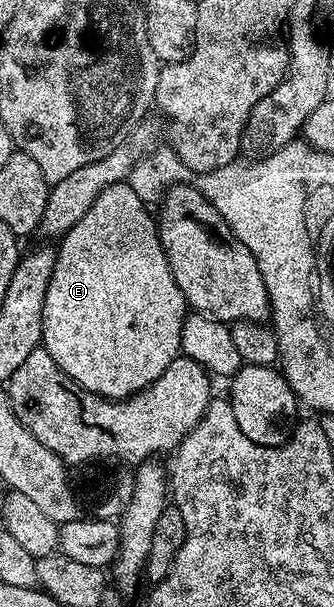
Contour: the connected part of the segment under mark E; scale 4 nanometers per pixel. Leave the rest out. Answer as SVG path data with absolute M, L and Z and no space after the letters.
M122 182L115 186L107 186L107 190L103 190L103 194L99 194L99 198L95 198L95 202L91 202L91 208L87 210L87 214L83 214L83 218L79 218L79 222L75 222L75 226L71 226L71 230L60 237L58 244L61 245L56 245L55 248L57 254L55 270L51 270L51 282L47 286L47 294L43 298L41 342L47 350L47 354L51 354L51 358L55 358L55 366L59 366L59 370L63 370L63 374L67 374L78 386L108 400L126 400L136 392L142 392L157 381L159 374L163 374L163 370L167 370L167 366L171 366L173 359L182 355L181 335L187 315L185 295L175 282L175 274L171 274L167 254L163 254L163 246L157 233L157 221L154 213L149 213L149 208L150 205L141 200L139 194L135 194L135 190L131 190L129 183Z

